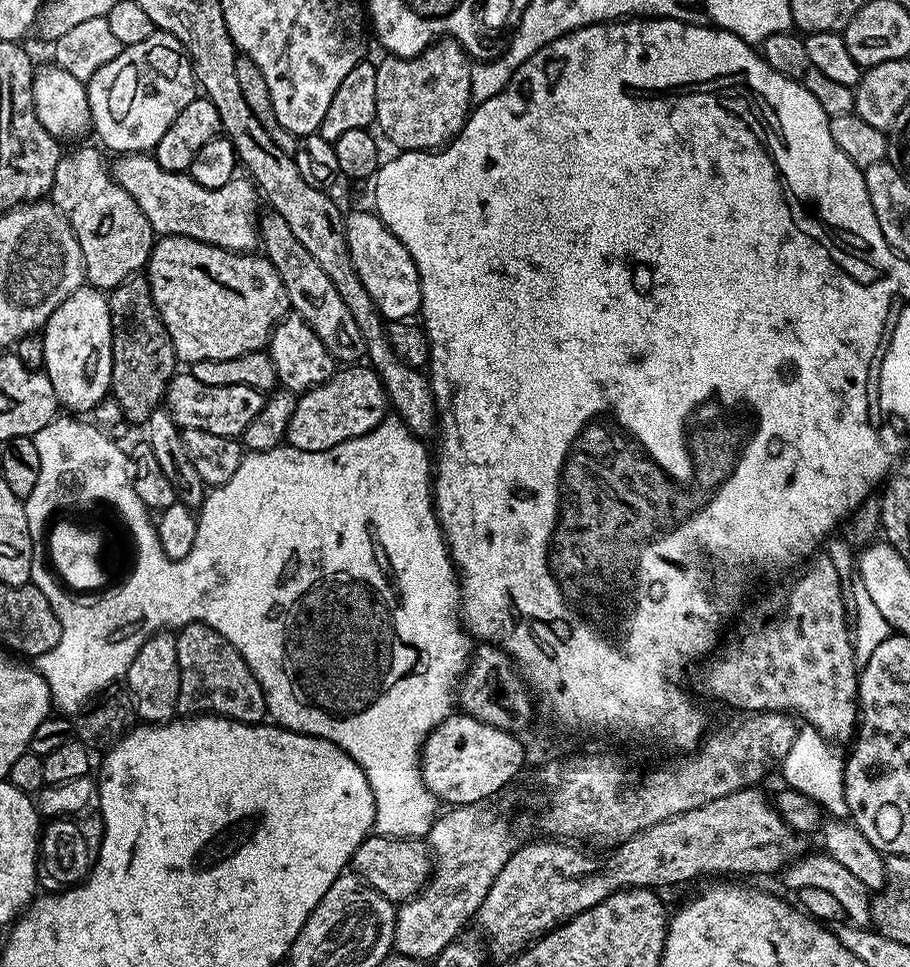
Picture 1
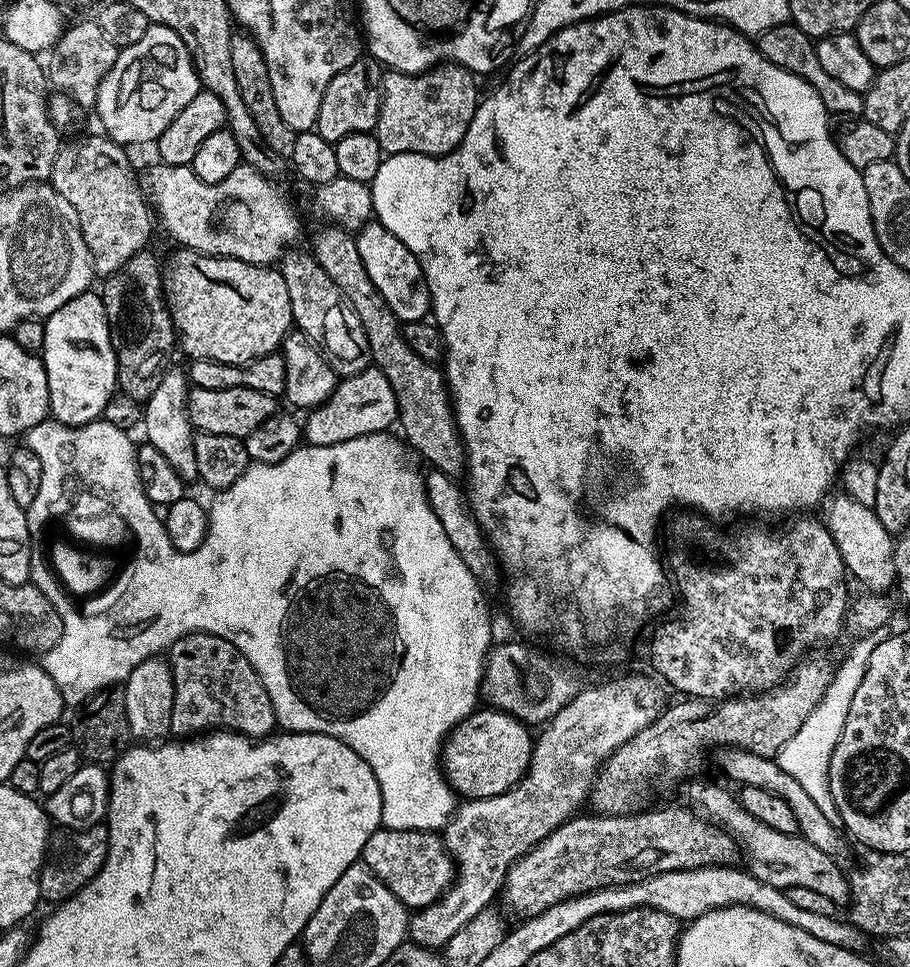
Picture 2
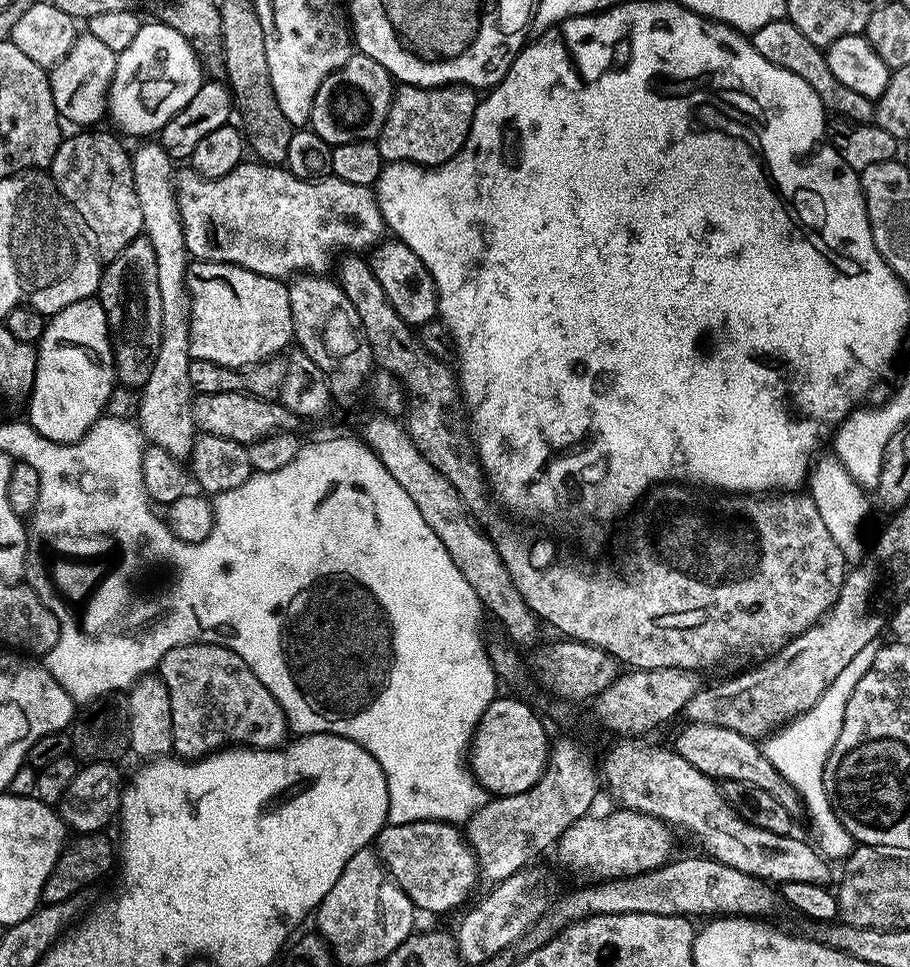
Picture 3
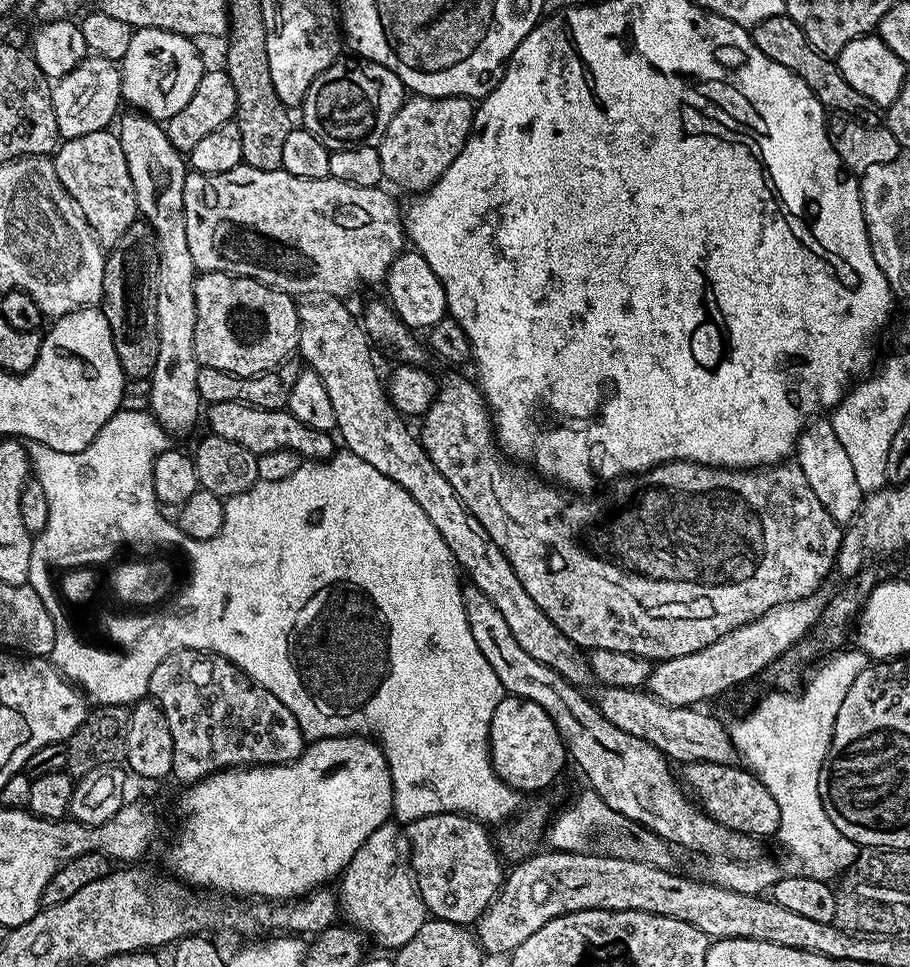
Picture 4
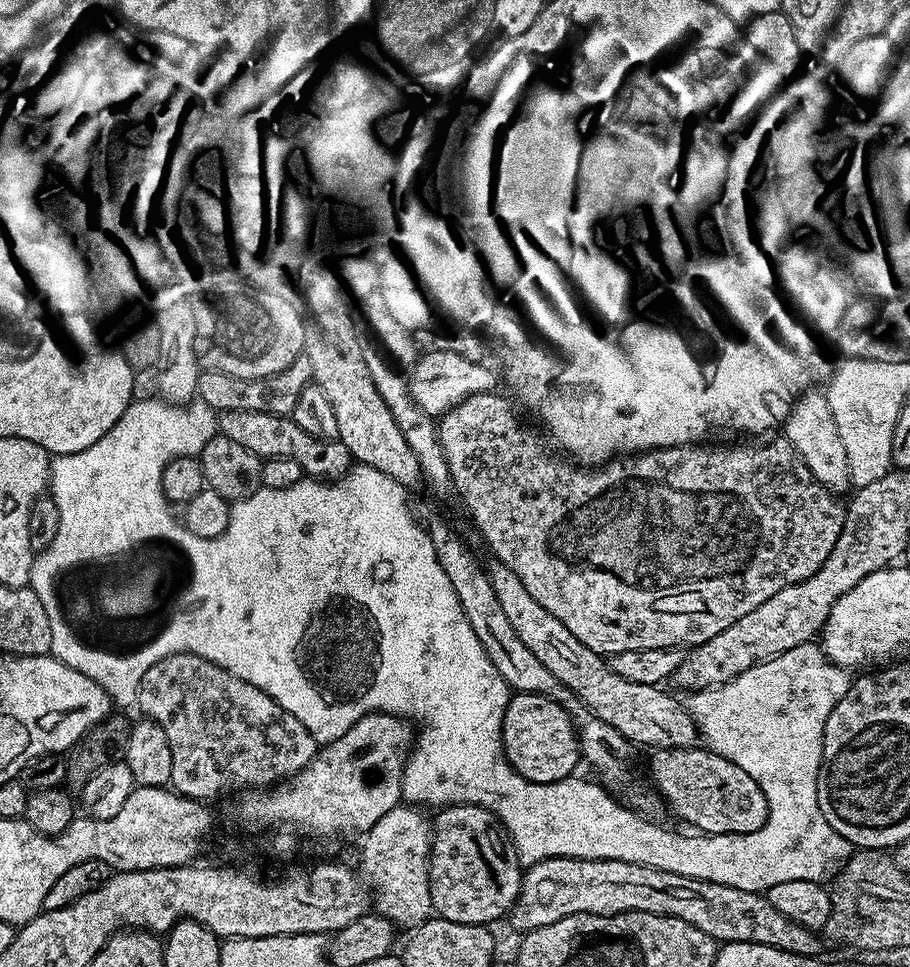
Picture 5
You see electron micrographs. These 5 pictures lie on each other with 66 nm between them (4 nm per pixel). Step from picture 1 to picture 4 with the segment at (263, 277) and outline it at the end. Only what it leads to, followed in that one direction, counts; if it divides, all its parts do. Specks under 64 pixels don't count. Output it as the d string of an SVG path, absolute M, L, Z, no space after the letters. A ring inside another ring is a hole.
M202 272L194 282L194 302L194 354L202 368L226 370L235 376L257 376L263 372L271 372L297 351L300 342L297 301L269 284L252 280L248 276L231 276L228 272Z

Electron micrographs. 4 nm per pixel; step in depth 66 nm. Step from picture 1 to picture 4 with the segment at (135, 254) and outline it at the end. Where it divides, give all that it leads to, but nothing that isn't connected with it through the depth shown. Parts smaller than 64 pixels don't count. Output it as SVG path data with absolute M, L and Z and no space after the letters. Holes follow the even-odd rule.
M107 128L91 134L84 134L81 138L63 141L57 147L53 160L59 182L66 187L66 192L74 198L76 205L82 210L87 224L91 227L101 247L106 250L115 248L130 226L137 223L139 217L134 184L130 179L129 166L126 164L126 156L122 151L119 135Z

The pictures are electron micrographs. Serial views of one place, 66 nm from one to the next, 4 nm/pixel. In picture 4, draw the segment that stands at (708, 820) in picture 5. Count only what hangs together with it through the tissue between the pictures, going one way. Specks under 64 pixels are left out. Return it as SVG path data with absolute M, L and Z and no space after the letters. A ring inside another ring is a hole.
M694 762L683 765L682 784L690 793L691 799L709 816L720 821L730 830L740 832L743 836L761 838L760 836L777 835L781 824L781 811L774 801L770 790L757 778L756 773L747 767L740 766L736 776L731 776L732 764L718 762ZM724 788L736 788L737 800L732 800Z

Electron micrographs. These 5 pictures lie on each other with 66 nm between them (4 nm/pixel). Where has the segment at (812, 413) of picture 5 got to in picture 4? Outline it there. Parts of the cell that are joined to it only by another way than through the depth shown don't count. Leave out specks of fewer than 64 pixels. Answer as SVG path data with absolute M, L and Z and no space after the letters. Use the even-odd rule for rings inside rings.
M816 418L805 423L804 431L800 433L800 438L796 442L794 460L799 464L802 474L806 474L810 490L818 494L818 502L826 506L826 510L836 519L837 524L844 526L856 517L866 499L866 494L854 479L854 466L850 463L842 442L838 442L838 434L834 434L831 419L820 419Z

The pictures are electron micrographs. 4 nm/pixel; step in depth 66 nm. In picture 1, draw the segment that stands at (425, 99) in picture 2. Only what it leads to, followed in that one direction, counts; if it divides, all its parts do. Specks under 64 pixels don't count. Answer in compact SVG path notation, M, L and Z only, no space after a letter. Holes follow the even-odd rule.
M443 37L433 43L430 47L423 51L422 54L416 56L394 56L386 54L382 56L382 60L377 61L377 67L375 73L377 75L377 93L375 95L375 114L376 114L376 126L380 128L381 132L386 136L387 140L394 144L399 151L429 151L434 150L448 143L451 143L453 137L457 135L464 128L464 124L468 119L472 105L472 90L470 83L472 81L472 66L473 61L471 56L465 51L465 49L456 40L451 37Z

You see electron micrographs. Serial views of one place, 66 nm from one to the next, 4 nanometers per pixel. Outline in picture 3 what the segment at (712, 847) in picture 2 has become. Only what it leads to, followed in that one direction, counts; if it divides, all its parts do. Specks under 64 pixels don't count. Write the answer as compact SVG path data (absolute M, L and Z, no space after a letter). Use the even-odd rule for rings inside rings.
M626 807L616 811L620 812L608 812L605 816L587 814L574 821L554 845L557 862L572 872L608 880L642 876L673 859L674 832L669 825L650 814L631 812Z

